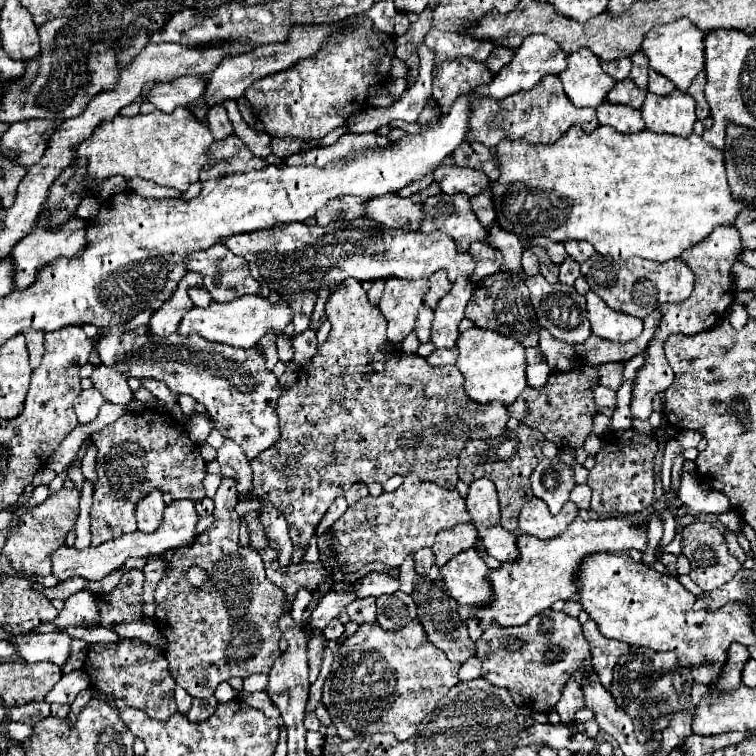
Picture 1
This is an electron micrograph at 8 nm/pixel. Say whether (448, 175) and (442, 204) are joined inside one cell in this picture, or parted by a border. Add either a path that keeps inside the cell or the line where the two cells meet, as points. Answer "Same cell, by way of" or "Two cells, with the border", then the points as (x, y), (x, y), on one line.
Two cells, with the border (442, 193), (449, 195), (463, 193), (463, 195), (468, 195), (470, 197)

